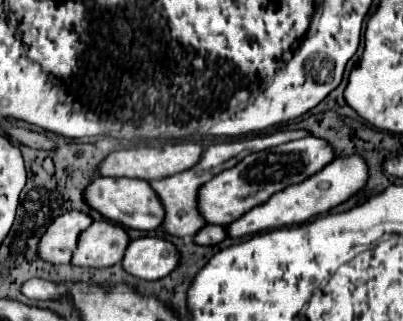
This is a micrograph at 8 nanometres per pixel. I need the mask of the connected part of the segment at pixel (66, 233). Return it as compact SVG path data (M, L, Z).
M79 210L65 212L47 228L41 242L37 244L39 256L51 264L71 262L79 234L83 232L83 228L89 228L91 222L93 218L87 212L79 212Z

